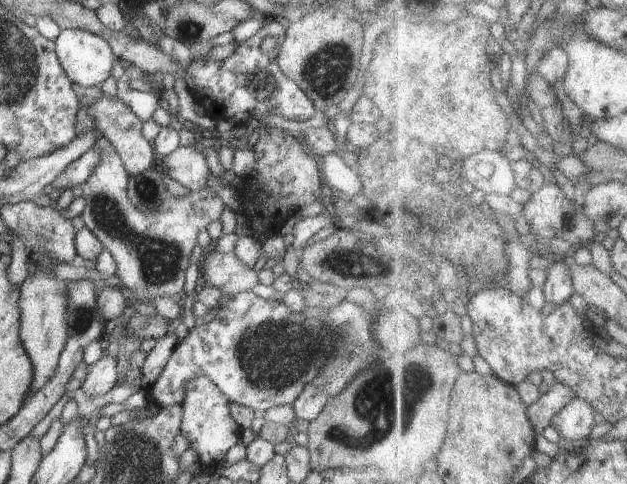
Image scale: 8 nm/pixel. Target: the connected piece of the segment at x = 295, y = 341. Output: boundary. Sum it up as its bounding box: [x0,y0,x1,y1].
[149,292,339,414]

